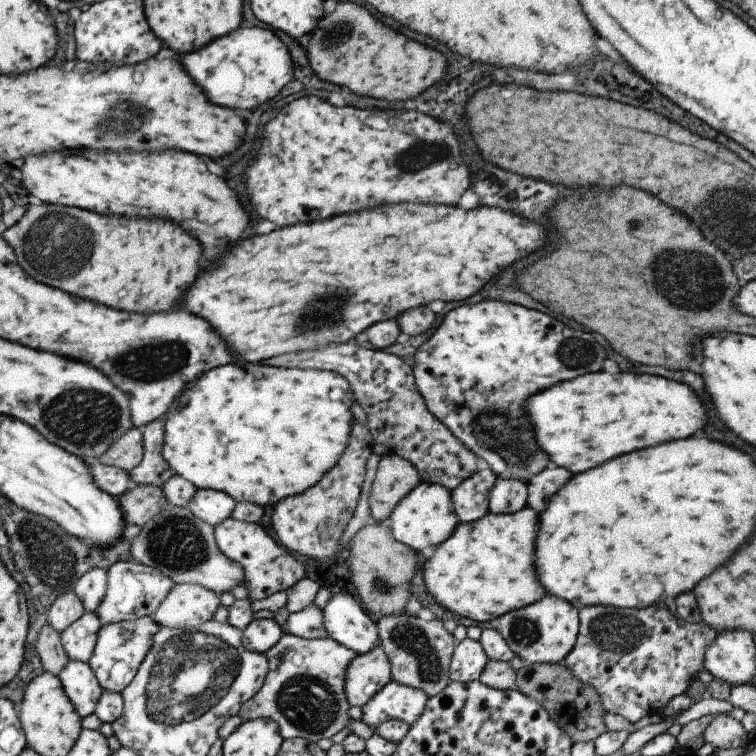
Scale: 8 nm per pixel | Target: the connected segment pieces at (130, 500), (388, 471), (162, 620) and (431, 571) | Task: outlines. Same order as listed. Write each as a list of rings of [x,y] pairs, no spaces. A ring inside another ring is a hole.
[[[137,485],[117,497],[125,524],[143,526],[163,512],[168,505],[160,487]]]
[[[385,454],[381,456],[369,492],[371,521],[387,521],[399,500],[419,483],[420,476],[415,467],[403,457]]]
[[[175,584],[151,617],[159,627],[191,630],[211,620],[219,606],[219,594],[199,584]]]
[[[521,508],[508,515],[487,513],[475,522],[457,523],[451,536],[427,552],[419,571],[427,592],[451,614],[484,623],[507,612],[519,610],[547,595],[533,572],[533,538],[537,514]]]

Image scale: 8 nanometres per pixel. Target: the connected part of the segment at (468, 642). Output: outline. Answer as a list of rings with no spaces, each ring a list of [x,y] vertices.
[[[465,638],[455,645],[449,661],[449,681],[470,683],[477,681],[487,658],[481,644],[469,638]]]

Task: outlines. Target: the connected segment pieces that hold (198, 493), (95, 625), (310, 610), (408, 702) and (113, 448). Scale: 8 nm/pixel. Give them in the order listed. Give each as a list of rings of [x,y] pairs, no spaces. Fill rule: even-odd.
[[[196,489],[187,503],[187,510],[209,526],[217,526],[231,516],[236,501],[224,492],[211,489]]]
[[[84,610],[79,620],[60,632],[60,643],[68,658],[87,663],[102,625],[97,615]]]
[[[310,604],[299,610],[299,612],[289,613],[282,632],[295,635],[303,639],[327,638],[327,632],[323,628],[323,616],[321,611],[314,604]]]
[[[389,681],[373,698],[361,706],[361,722],[376,729],[381,722],[397,719],[411,726],[427,704],[427,694],[419,688]]]
[[[138,427],[129,428],[100,456],[98,461],[103,466],[110,466],[128,473],[135,468],[143,456],[142,431]]]

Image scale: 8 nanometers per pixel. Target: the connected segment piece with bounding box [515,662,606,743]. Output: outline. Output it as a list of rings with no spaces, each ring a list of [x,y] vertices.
[[[561,662],[555,664],[528,663],[523,668],[518,668],[515,690],[535,700],[537,704],[541,704],[543,710],[551,716],[551,720],[555,720],[559,730],[565,732],[573,743],[592,742],[606,731],[605,724],[603,724],[605,712],[599,704],[599,696],[595,688],[575,680],[575,676]]]

